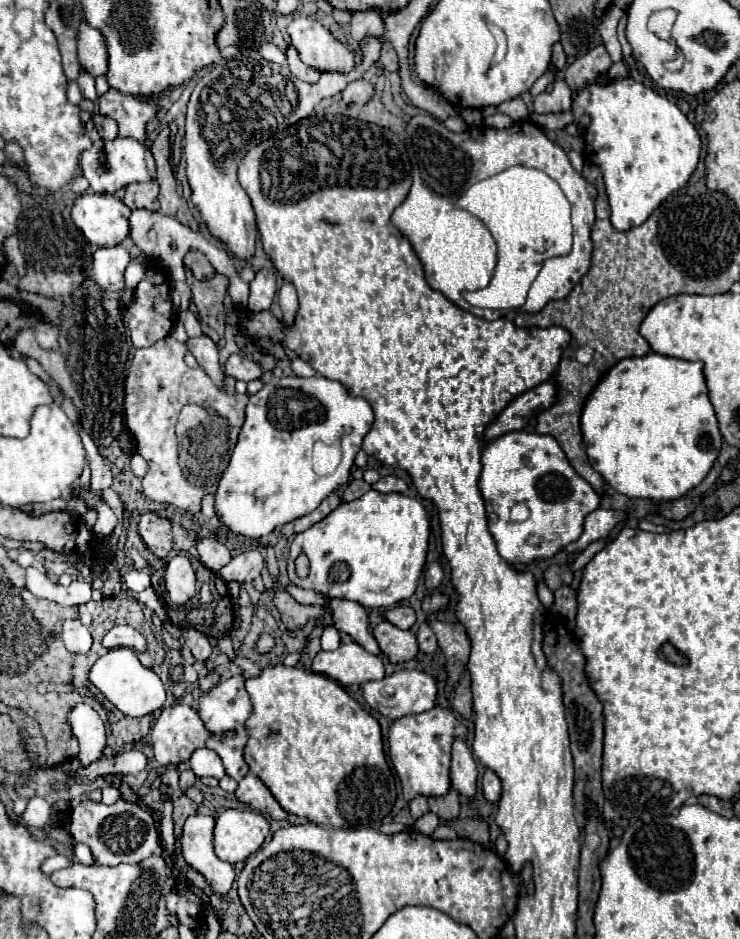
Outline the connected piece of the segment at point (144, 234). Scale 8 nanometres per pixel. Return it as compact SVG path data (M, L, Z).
M145 209L131 211L129 229L131 229L131 231L129 231L129 237L133 239L133 243L135 243L149 259L153 259L159 267L163 267L165 273L171 277L171 281L173 281L171 295L175 295L177 289L179 289L181 293L187 291L187 293L185 293L185 307L183 307L183 303L181 303L181 311L185 311L187 305L189 305L189 301L191 301L191 291L189 291L189 287L187 287L185 275L183 275L183 260L185 255L187 255L187 251L191 251L191 249L203 251L205 257L213 263L215 271L217 271L217 273L223 273L223 275L227 275L227 277L231 279L229 295L231 295L233 305L235 305L235 307L241 307L241 309L247 307L245 301L247 301L247 295L249 295L249 285L247 285L245 281L241 281L241 277L239 277L239 273L235 271L235 265L233 265L229 253L223 251L223 249L217 249L215 245L211 245L199 231L193 231L191 227L179 223L179 221L173 219L173 217L167 217L167 215L163 215L163 213L151 213L151 211L145 211Z

